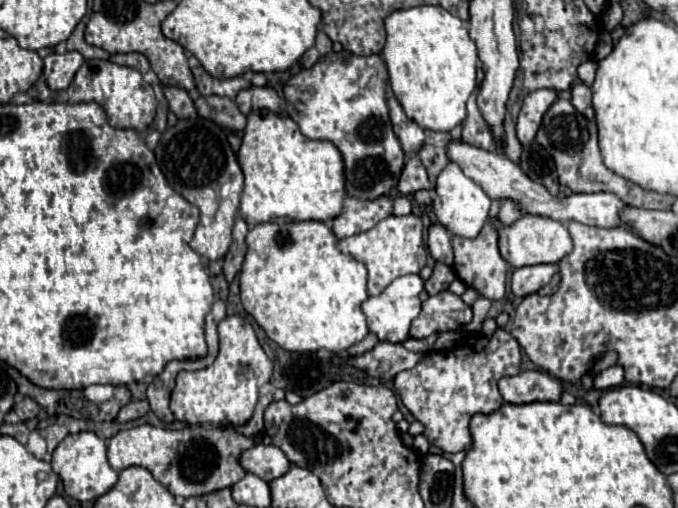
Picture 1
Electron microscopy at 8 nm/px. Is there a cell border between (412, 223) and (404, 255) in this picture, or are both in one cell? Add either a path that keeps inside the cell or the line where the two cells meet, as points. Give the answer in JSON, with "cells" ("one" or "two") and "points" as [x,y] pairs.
{"cells":"one","points":[[401,234],[403,255]]}

